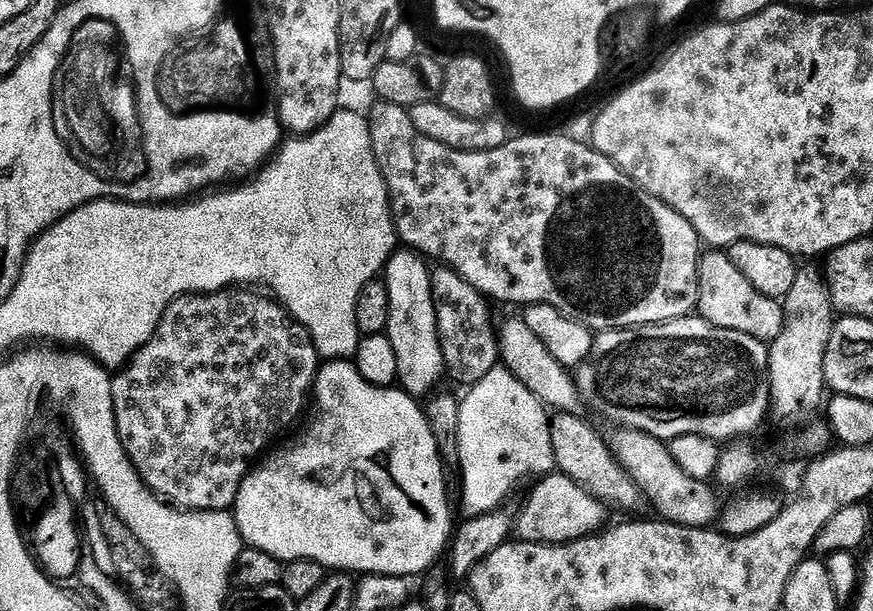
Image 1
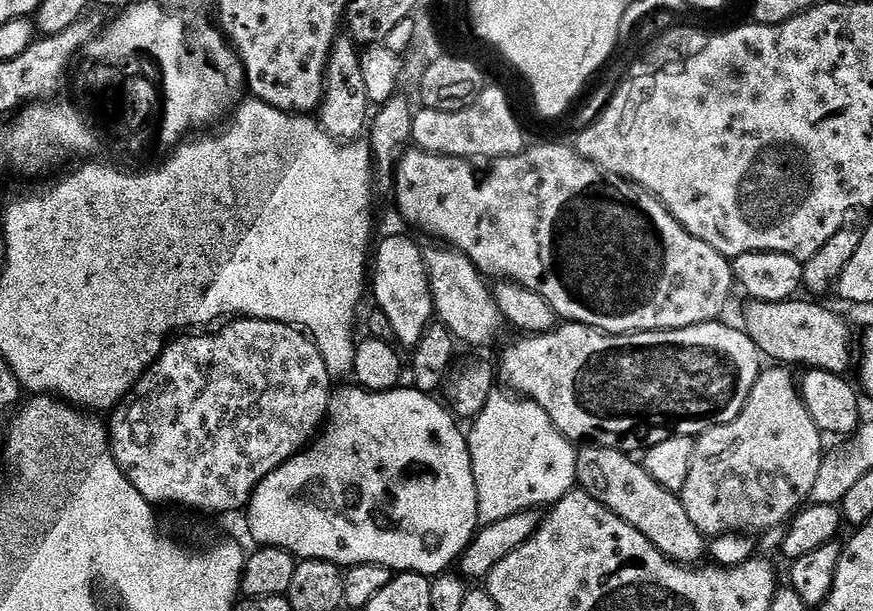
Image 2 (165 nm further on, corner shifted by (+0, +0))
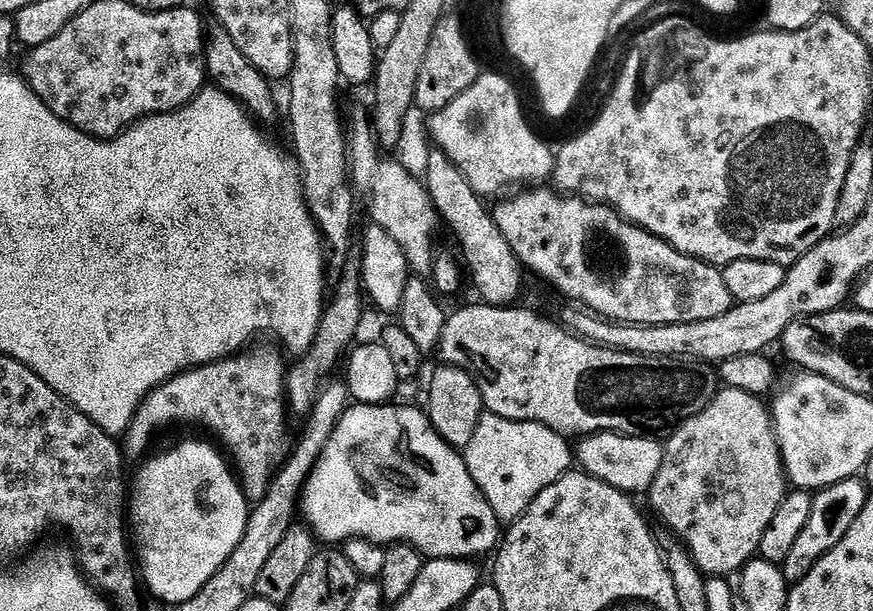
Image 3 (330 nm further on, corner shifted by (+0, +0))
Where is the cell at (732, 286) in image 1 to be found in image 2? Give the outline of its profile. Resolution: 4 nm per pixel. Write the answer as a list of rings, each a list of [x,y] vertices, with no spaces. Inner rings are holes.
[[[793,298],[777,304],[767,304],[753,300],[744,312],[743,331],[756,343],[756,349],[769,361],[784,366],[806,364],[809,369],[847,373],[848,363],[852,360],[852,336],[848,324],[840,316],[835,316],[820,304]]]

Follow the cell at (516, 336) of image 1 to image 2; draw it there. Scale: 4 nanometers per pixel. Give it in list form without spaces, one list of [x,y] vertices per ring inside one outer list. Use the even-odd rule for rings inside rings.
[[[432,246],[423,253],[424,267],[428,269],[428,282],[432,285],[432,302],[435,315],[439,323],[443,324],[457,341],[465,340],[468,344],[480,348],[487,340],[492,340],[500,332],[502,317],[499,307],[496,305],[493,291],[486,286],[485,277],[466,258],[461,252],[455,251],[447,246]]]

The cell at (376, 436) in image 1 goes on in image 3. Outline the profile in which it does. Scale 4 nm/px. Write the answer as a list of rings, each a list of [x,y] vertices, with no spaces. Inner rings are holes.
[[[389,402],[386,404],[358,404],[353,403],[347,407],[342,414],[333,436],[326,443],[326,448],[318,458],[316,468],[313,470],[309,479],[305,482],[303,493],[299,501],[299,511],[304,514],[303,523],[311,528],[312,535],[317,541],[326,543],[328,546],[343,545],[346,540],[369,540],[371,544],[381,546],[391,546],[401,542],[407,542],[416,548],[421,554],[428,558],[441,560],[450,558],[451,560],[467,560],[495,553],[502,539],[502,523],[495,516],[494,510],[491,509],[490,502],[486,500],[480,492],[479,486],[475,484],[474,478],[471,477],[470,470],[467,469],[465,457],[457,449],[447,444],[439,434],[436,433],[434,426],[431,424],[427,411],[416,408],[407,408],[404,404]]]

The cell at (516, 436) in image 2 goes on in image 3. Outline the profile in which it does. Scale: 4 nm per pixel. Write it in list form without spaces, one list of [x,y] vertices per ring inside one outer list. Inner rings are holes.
[[[483,413],[468,447],[464,449],[467,469],[480,492],[502,524],[518,519],[538,496],[567,473],[574,462],[565,437],[532,421],[508,420]]]

